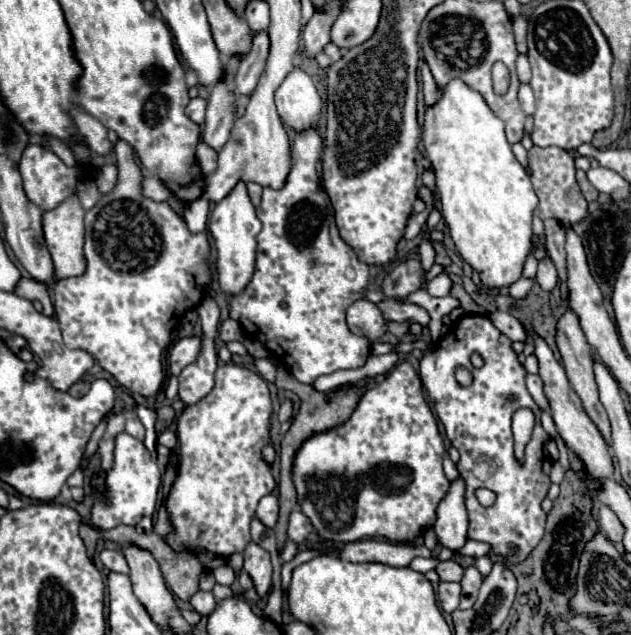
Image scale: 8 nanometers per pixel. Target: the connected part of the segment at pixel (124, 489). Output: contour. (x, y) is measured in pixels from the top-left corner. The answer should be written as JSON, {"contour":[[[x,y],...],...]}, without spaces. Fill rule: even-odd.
{"contour":[[[119,434],[115,440],[115,466],[105,474],[105,486],[107,486],[107,498],[109,506],[103,504],[103,498],[99,498],[93,504],[91,512],[91,524],[101,526],[103,530],[115,528],[119,524],[135,526],[143,516],[153,516],[157,498],[159,498],[159,486],[161,486],[161,472],[157,468],[157,462],[151,458],[143,442],[135,440],[129,434]]]}

